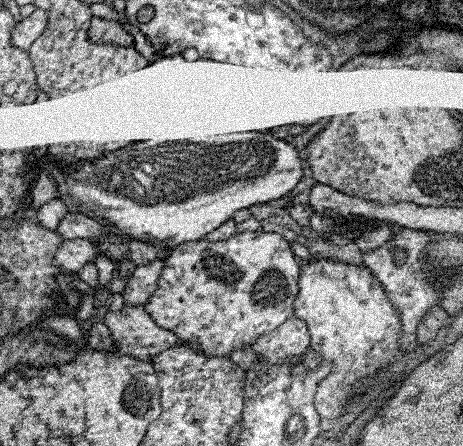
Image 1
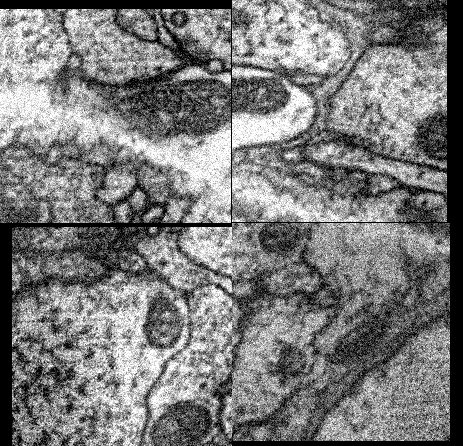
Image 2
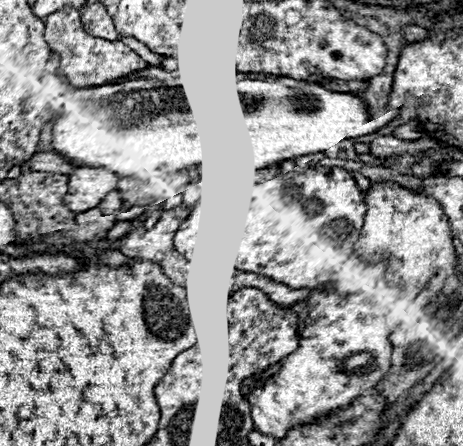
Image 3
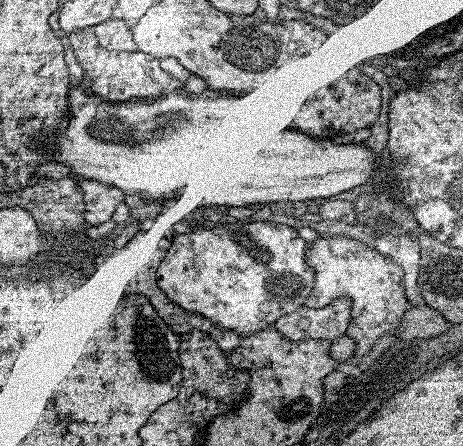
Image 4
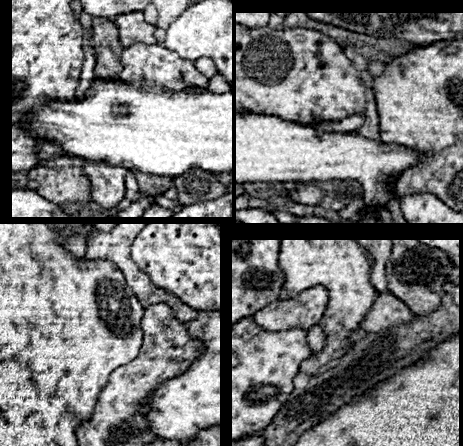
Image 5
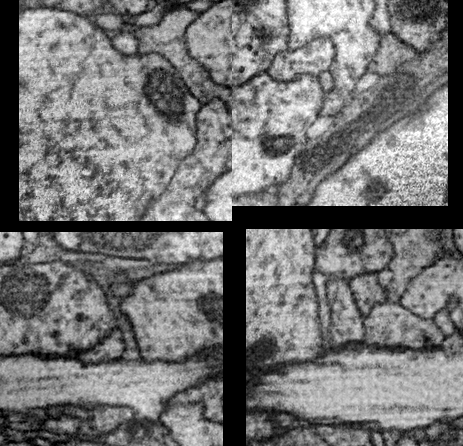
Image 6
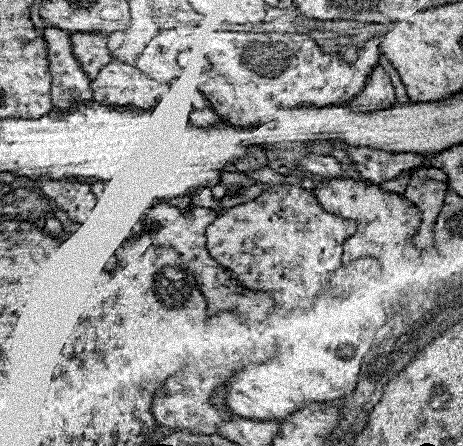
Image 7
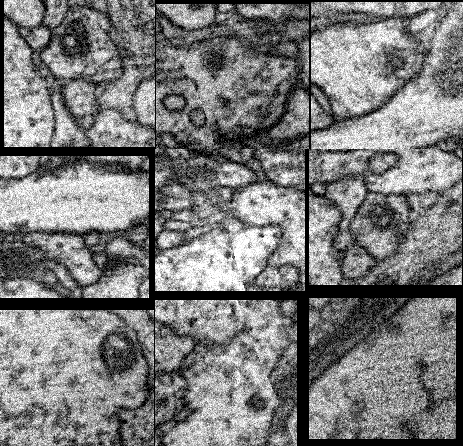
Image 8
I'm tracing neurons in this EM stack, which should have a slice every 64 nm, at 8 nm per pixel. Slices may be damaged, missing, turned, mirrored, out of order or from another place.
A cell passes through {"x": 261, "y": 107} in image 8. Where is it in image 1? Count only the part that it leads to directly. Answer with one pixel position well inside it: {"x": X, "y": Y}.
{"x": 231, "y": 31}

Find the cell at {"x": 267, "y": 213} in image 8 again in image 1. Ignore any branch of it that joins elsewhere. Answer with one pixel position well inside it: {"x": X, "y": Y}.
{"x": 350, "y": 319}

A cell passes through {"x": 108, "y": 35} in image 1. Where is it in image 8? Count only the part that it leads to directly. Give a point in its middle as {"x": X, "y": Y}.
{"x": 80, "y": 97}

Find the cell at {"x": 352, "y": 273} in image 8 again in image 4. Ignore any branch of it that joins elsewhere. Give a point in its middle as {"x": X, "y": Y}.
{"x": 421, "y": 322}

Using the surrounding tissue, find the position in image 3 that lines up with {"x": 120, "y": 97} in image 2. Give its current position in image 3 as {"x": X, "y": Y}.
{"x": 91, "y": 99}

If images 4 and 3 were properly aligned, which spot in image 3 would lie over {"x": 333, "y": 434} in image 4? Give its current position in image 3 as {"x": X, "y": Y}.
{"x": 406, "y": 385}

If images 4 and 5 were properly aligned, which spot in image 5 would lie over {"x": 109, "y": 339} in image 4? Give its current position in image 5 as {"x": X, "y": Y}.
{"x": 73, "y": 305}

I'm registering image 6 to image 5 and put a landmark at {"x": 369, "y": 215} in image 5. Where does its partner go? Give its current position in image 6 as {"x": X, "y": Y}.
{"x": 139, "y": 438}

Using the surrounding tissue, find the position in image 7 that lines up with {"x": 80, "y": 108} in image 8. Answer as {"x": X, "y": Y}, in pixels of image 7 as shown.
{"x": 84, "y": 62}

